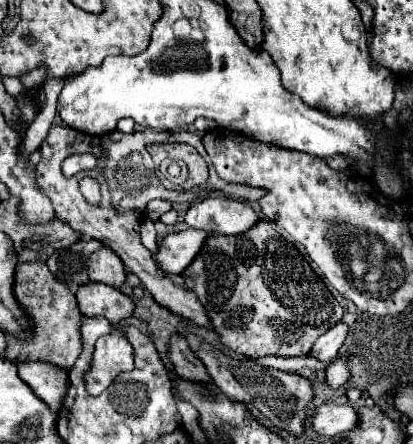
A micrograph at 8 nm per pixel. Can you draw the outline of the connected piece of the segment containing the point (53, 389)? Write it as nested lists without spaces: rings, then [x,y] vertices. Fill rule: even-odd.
[[[17,363],[17,369],[21,381],[25,381],[53,413],[59,413],[69,387],[67,371],[45,363]]]

